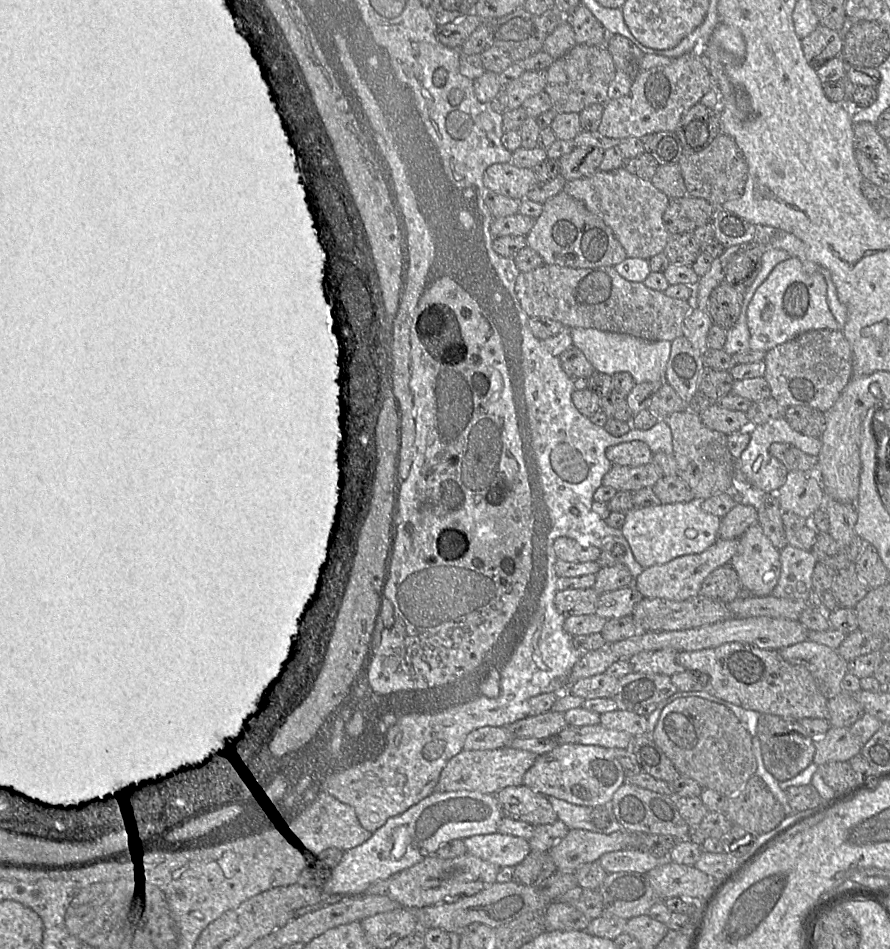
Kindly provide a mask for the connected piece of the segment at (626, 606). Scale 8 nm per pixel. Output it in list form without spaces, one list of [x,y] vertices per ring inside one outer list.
[[[634,585],[599,594],[595,614],[606,620],[631,616],[634,607],[642,598]]]

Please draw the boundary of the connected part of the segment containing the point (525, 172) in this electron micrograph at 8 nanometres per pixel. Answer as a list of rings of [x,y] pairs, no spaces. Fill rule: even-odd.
[[[497,163],[485,170],[483,183],[491,192],[523,200],[538,181],[534,169],[520,168],[512,163]]]

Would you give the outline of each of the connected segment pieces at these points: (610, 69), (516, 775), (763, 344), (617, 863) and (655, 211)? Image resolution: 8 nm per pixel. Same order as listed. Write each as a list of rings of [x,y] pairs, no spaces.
[[[576,44],[564,56],[555,59],[547,69],[547,84],[544,91],[549,95],[552,108],[558,113],[580,113],[594,104],[605,104],[608,88],[616,69],[607,48]]]
[[[511,747],[462,750],[452,757],[442,770],[435,792],[469,790],[495,795],[505,787],[523,785],[523,776],[536,758],[537,755],[532,752]]]
[[[799,258],[779,263],[756,290],[747,309],[749,349],[767,352],[795,336],[818,329],[840,330],[827,303],[827,283],[821,274],[807,274]]]
[[[623,849],[605,853],[598,862],[607,874],[617,872],[647,873],[664,860],[667,859],[659,859],[638,849]]]
[[[623,166],[614,171],[597,171],[590,177],[567,181],[562,192],[582,202],[613,230],[627,258],[648,260],[664,252],[670,234],[664,226],[663,214],[670,199],[651,181],[630,174]]]

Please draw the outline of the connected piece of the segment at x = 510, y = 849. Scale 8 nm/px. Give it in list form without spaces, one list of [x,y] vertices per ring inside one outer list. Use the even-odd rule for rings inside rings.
[[[499,832],[470,836],[463,842],[467,853],[498,867],[515,867],[531,852],[526,839]]]

